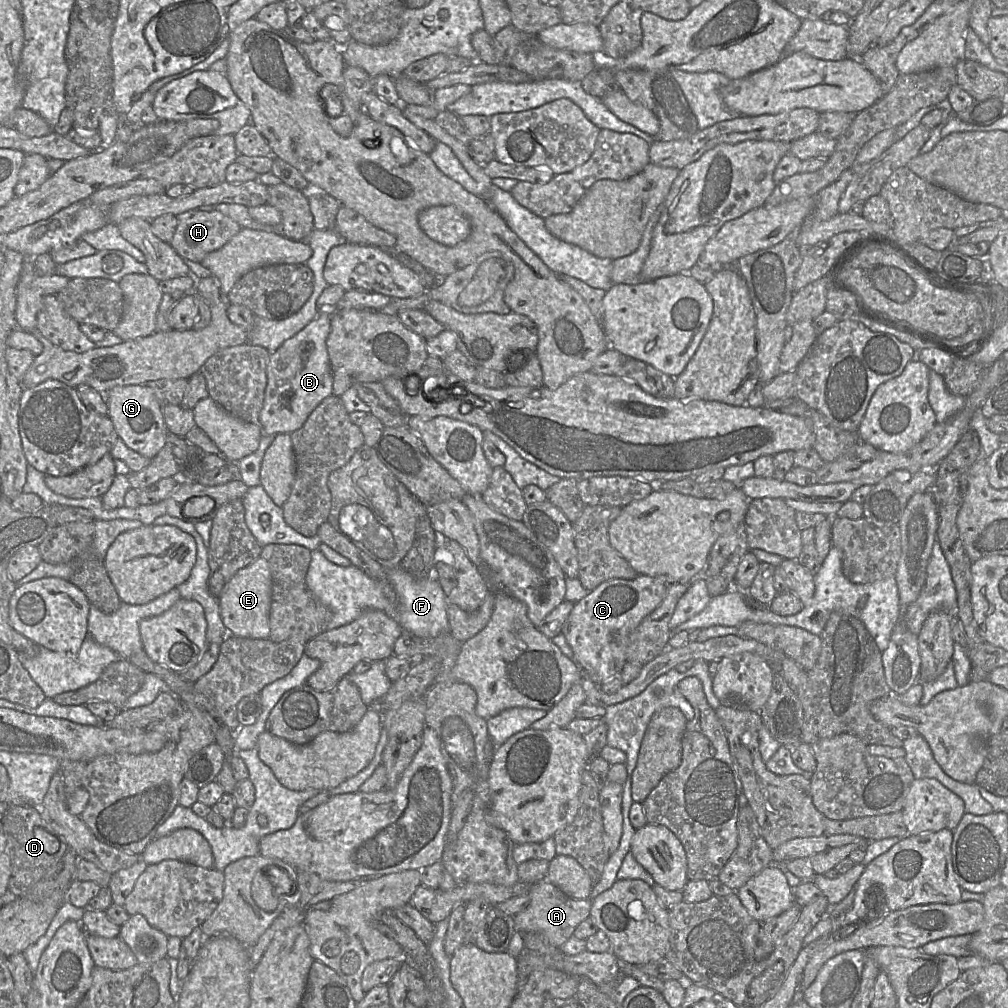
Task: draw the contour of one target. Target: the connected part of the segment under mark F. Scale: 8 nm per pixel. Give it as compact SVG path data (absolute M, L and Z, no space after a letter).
M315 549L306 576L309 591L332 612L326 630L346 625L369 610L380 610L396 620L405 632L420 639L431 639L450 632L447 615L448 599L435 576L421 579L413 577L403 568L387 571L388 589L384 583L374 580L354 565L339 566L330 562L324 554Z

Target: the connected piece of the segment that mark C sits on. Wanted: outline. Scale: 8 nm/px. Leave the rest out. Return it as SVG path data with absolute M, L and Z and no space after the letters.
M638 574L632 580L607 580L574 604L561 633L573 650L574 662L591 681L601 685L619 677L627 660L613 635L628 635L635 630L642 620L660 605L667 588L668 583L663 578Z

